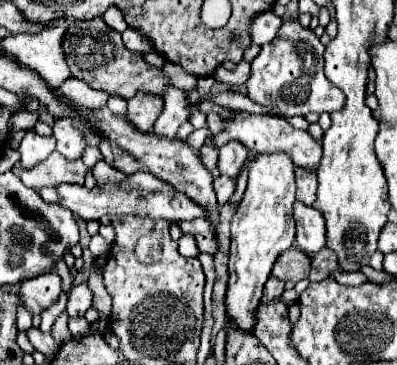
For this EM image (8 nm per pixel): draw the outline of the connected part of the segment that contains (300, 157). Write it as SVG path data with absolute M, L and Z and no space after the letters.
M244 111L236 113L232 119L224 121L224 131L212 137L216 147L228 143L230 139L242 141L252 153L286 153L292 159L294 167L302 167L308 171L312 171L312 169L316 171L320 157L322 157L322 145L318 141L314 141L308 135L308 131L294 129L284 117L274 117L274 115L250 115Z

